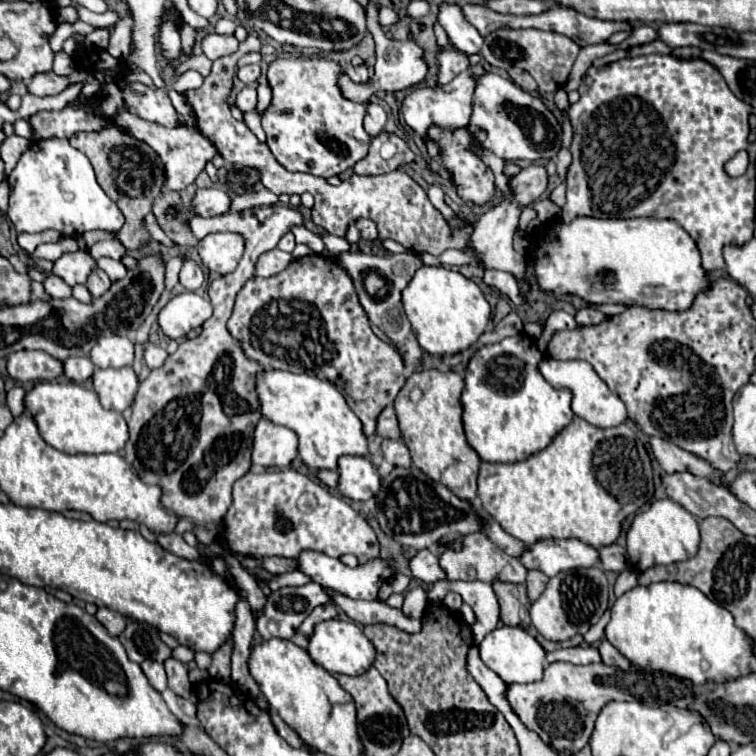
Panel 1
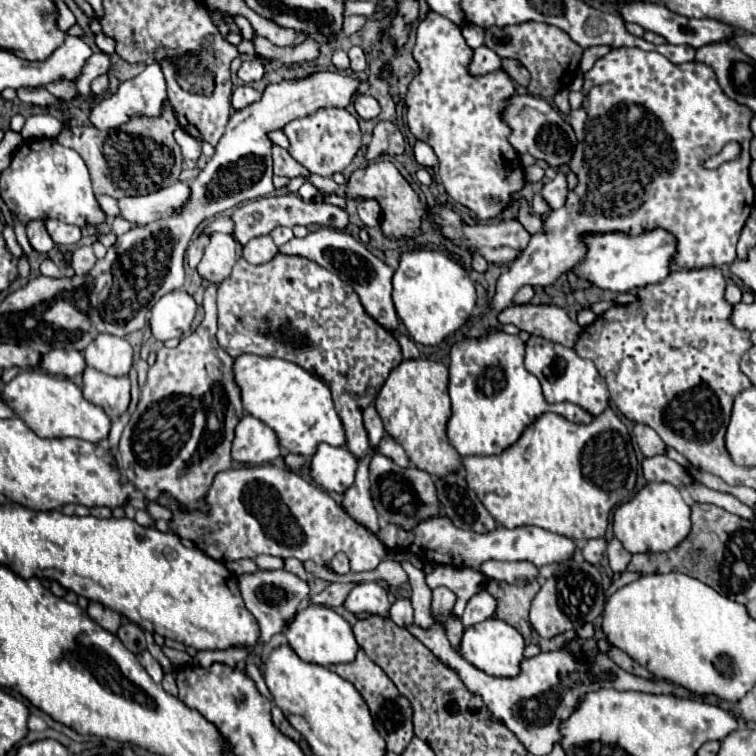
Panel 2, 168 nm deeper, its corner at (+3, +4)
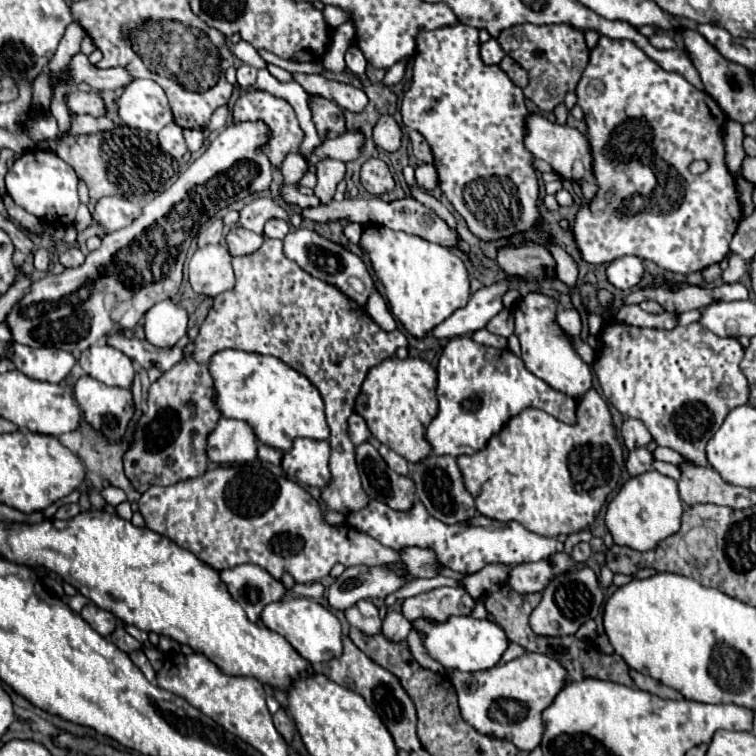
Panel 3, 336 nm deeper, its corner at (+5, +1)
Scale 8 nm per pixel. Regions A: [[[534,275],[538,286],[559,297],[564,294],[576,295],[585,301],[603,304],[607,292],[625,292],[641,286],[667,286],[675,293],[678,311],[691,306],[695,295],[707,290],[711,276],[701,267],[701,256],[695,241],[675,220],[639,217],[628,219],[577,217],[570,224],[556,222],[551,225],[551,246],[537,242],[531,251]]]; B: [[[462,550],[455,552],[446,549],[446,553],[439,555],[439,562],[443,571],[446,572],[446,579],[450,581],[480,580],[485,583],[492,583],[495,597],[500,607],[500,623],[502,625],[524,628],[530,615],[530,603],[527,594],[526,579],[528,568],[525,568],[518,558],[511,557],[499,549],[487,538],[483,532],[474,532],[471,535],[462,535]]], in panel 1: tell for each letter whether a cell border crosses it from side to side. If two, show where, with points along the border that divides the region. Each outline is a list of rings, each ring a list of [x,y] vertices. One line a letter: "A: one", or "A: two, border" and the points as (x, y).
A: one
B: two, border (492, 583), (500, 580), (525, 585)

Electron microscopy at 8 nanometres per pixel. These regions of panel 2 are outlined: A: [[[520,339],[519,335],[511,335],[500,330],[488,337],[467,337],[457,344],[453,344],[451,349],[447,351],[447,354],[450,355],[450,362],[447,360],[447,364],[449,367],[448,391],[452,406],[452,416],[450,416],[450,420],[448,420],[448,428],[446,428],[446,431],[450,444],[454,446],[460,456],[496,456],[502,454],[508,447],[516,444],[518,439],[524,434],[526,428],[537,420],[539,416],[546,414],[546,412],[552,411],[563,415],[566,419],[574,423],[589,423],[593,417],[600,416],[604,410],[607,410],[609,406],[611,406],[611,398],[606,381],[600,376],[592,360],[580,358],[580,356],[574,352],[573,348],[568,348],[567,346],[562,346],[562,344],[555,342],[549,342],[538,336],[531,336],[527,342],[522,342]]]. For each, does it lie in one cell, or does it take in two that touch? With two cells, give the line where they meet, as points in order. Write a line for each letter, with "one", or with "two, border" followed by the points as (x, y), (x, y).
A: two, border (525, 342), (524, 366), (538, 380), (544, 398), (549, 403), (574, 403), (592, 417)

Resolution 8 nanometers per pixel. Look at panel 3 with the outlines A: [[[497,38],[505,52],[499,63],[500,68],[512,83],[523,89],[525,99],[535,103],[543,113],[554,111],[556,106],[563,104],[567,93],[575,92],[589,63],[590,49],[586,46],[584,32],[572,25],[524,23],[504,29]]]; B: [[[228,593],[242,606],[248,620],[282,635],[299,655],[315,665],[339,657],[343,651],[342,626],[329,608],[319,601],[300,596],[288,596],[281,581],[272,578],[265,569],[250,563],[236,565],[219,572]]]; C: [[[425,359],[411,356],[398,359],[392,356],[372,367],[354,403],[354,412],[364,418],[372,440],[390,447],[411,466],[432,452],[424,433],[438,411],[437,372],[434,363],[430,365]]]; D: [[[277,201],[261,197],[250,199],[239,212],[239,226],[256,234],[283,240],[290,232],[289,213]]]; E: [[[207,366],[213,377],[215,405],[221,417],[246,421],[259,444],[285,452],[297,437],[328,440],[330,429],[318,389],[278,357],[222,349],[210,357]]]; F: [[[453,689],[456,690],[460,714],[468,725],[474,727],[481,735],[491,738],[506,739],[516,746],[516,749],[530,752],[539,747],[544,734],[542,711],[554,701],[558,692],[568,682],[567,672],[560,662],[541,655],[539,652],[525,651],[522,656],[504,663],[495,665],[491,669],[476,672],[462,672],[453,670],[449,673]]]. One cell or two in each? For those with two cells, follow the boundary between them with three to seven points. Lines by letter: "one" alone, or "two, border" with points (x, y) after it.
A: two, border (505, 55), (511, 56), (527, 73), (528, 82), (523, 89)
B: two, border (286, 595), (279, 600), (270, 602), (260, 612), (260, 622), (262, 624)
C: one
D: two, border (288, 220), (279, 217), (270, 218), (263, 225), (262, 231), (264, 233)
E: one
F: one

